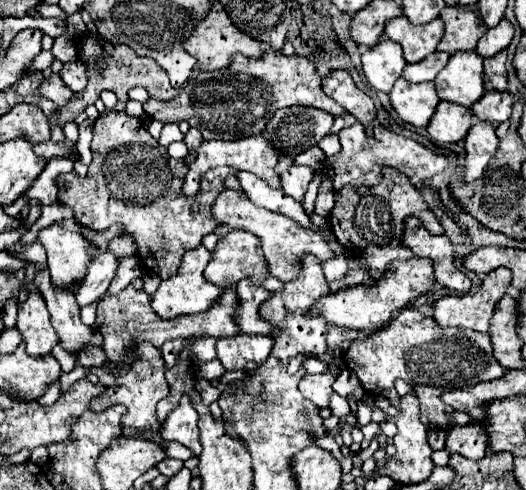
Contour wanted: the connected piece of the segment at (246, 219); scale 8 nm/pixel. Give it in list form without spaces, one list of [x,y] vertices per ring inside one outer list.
[[[226,190],[222,192],[220,200],[214,202],[212,214],[222,222],[228,224],[230,228],[240,228],[240,230],[248,230],[254,232],[260,240],[262,240],[262,248],[264,248],[264,256],[268,260],[268,266],[272,268],[272,276],[280,278],[282,282],[292,282],[298,278],[300,270],[302,270],[302,256],[304,254],[312,254],[318,258],[320,264],[324,264],[326,260],[334,258],[334,252],[330,250],[328,242],[324,242],[324,238],[316,232],[316,230],[308,230],[302,228],[298,222],[294,222],[288,216],[264,210],[254,206],[246,194],[236,192],[236,190]]]

